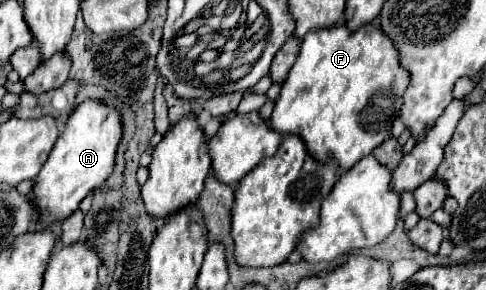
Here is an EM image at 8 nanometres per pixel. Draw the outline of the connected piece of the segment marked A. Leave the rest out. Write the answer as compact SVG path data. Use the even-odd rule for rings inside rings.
M85 100L71 112L41 174L35 178L33 198L37 198L37 206L41 206L45 224L73 214L79 208L79 202L113 174L115 154L121 138L123 120L117 108L99 100Z

